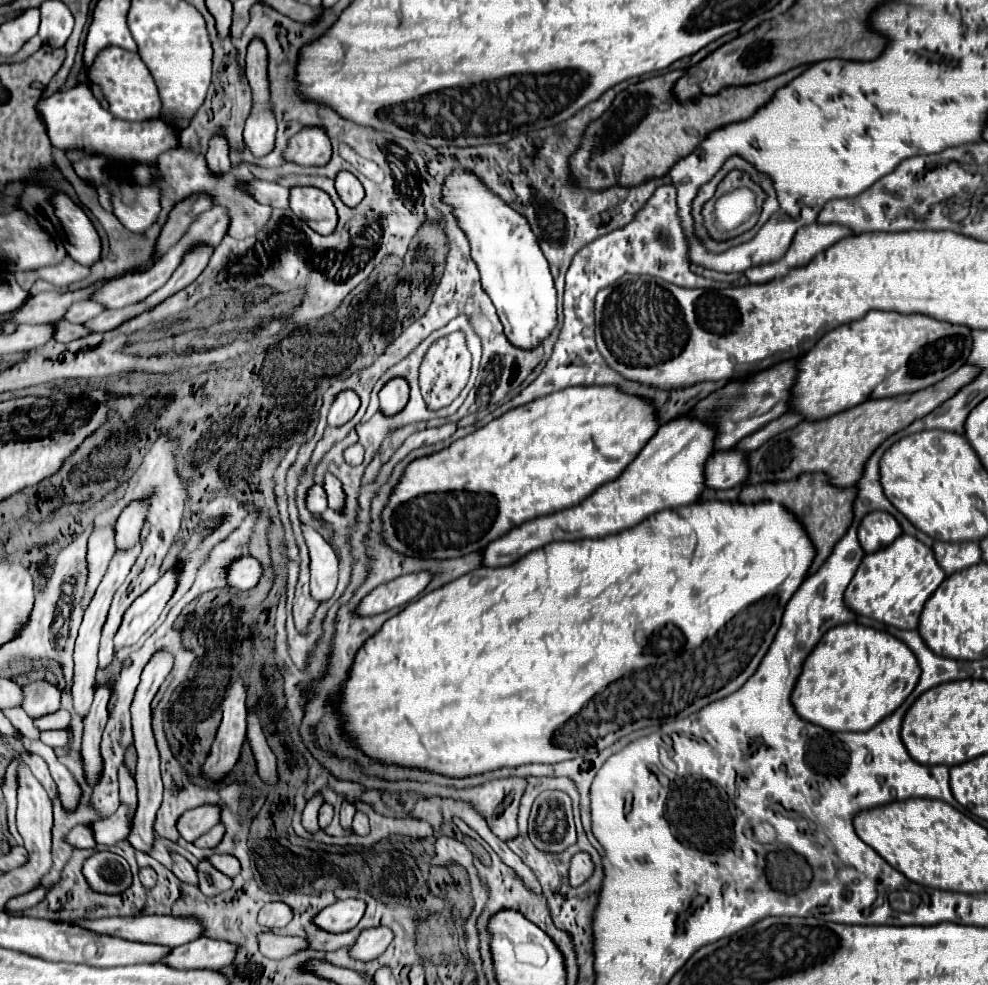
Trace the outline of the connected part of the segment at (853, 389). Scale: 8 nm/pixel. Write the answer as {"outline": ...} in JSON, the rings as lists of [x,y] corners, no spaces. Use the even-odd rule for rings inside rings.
{"outline":[[[873,309],[865,317],[839,325],[825,333],[817,345],[805,353],[799,361],[799,375],[793,387],[793,405],[791,411],[799,411],[805,419],[825,419],[837,411],[851,409],[867,399],[895,397],[903,393],[913,393],[925,387],[931,387],[955,373],[961,365],[967,363],[971,353],[971,329],[959,325],[953,329],[951,323],[927,317],[927,315],[905,315],[897,311],[879,311]]]}

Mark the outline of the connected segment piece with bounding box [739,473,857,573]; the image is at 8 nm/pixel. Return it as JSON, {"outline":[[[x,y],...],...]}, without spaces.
{"outline":[[[803,473],[791,481],[775,481],[775,483],[757,483],[757,485],[743,485],[739,495],[741,503],[755,503],[763,499],[781,501],[789,511],[797,515],[797,519],[805,525],[815,549],[817,557],[811,565],[809,573],[815,573],[831,555],[835,543],[847,533],[853,521],[853,501],[857,497],[857,487],[835,487],[825,473]]]}

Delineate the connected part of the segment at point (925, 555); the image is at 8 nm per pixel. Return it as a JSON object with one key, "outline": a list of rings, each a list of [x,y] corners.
{"outline":[[[901,535],[889,547],[863,557],[853,581],[845,591],[845,603],[857,615],[877,619],[897,629],[917,629],[923,605],[943,583],[945,571],[939,567],[931,547],[911,535]]]}

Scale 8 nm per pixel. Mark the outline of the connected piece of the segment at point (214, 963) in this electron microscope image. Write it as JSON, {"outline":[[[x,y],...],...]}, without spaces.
{"outline":[[[199,937],[197,941],[175,947],[163,963],[179,967],[179,969],[221,969],[225,965],[233,965],[237,957],[237,945],[229,941],[219,941],[211,937]]]}

